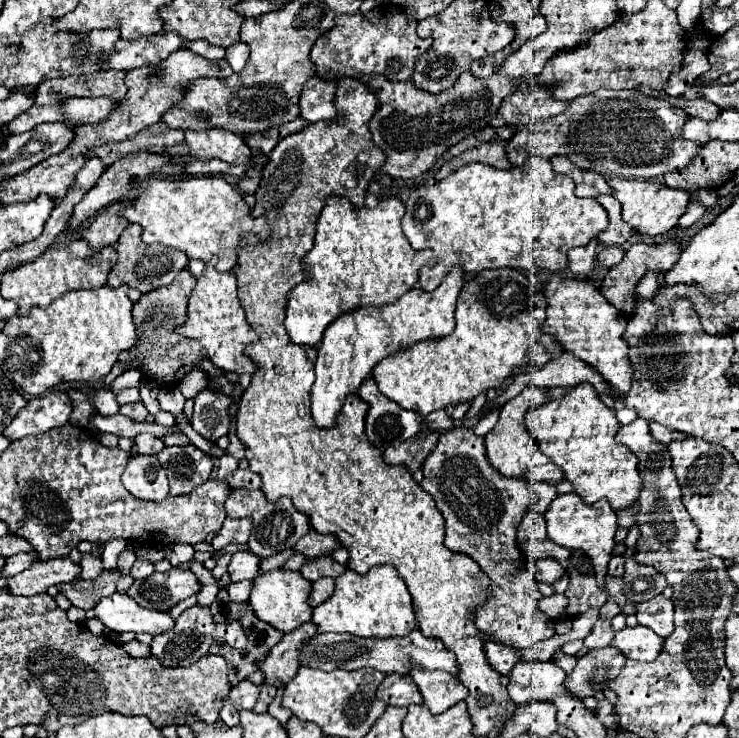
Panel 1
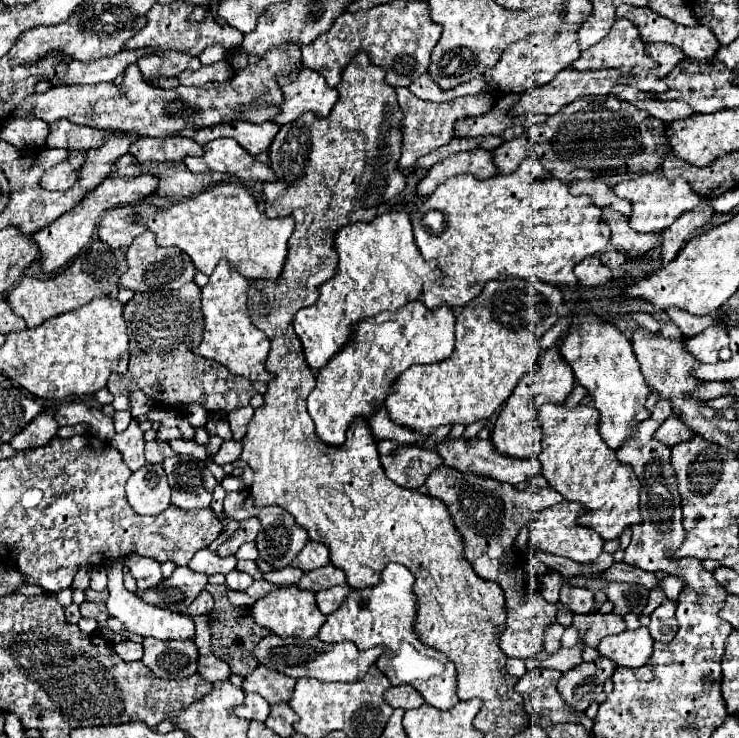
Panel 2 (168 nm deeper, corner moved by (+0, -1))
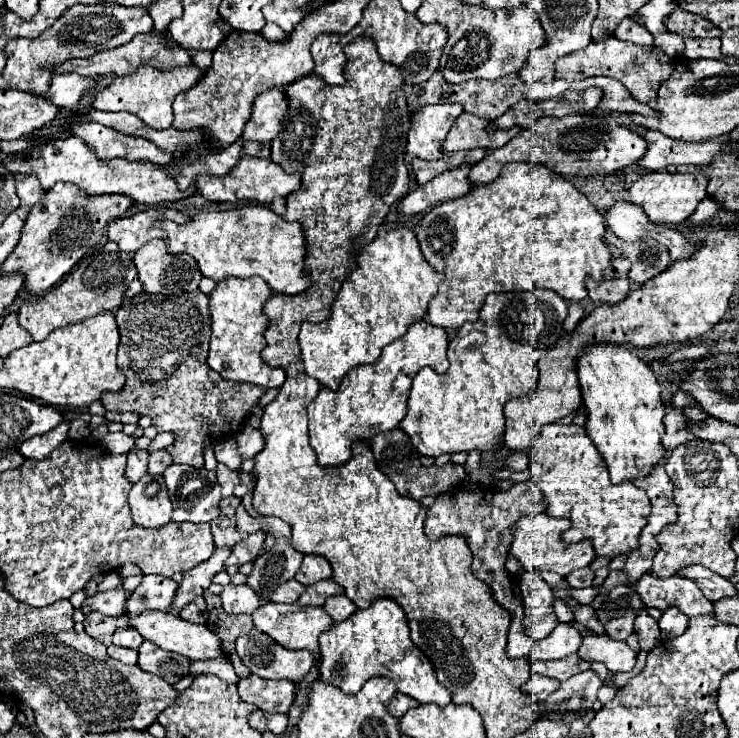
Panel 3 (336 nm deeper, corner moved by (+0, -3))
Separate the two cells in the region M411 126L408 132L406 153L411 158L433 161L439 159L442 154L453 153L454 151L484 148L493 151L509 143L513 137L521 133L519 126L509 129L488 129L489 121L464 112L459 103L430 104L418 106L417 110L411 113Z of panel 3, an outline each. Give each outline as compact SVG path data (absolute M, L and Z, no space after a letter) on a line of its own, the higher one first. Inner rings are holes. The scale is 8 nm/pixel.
M459 103L418 106L411 113L406 153L421 160L439 159L447 132L463 112Z
M467 112L461 113L461 116L457 117L447 132L441 149L442 154L476 148L493 151L509 143L513 137L522 131L519 126L490 130L488 129L489 125L490 122L481 117L476 117Z

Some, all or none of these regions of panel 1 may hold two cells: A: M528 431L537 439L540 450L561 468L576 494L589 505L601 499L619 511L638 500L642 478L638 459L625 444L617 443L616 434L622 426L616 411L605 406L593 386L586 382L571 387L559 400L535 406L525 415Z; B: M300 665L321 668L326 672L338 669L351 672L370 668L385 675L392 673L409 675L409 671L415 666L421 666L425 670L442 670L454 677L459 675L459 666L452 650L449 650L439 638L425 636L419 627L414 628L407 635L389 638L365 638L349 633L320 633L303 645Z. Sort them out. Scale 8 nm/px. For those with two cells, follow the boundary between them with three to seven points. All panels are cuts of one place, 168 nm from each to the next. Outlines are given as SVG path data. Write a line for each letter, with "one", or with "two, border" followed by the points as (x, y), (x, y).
A: one
B: one

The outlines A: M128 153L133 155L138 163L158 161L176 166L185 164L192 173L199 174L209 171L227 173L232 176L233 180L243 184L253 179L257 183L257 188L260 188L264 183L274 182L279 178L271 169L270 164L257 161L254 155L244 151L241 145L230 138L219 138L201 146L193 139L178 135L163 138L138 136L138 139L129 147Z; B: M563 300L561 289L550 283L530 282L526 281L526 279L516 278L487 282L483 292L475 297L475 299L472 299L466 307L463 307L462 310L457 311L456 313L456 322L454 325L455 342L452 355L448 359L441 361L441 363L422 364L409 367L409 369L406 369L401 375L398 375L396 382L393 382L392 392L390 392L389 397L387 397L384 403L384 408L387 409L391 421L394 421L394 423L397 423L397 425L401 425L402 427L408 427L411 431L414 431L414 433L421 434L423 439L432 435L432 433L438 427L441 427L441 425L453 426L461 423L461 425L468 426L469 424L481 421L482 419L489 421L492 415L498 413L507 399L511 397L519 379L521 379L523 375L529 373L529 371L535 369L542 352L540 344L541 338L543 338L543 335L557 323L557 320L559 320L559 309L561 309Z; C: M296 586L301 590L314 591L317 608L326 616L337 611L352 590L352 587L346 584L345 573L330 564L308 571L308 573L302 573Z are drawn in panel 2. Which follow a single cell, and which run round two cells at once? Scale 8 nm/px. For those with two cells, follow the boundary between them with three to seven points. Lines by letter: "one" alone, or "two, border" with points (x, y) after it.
A: two, border (204, 146), (200, 156), (188, 156), (183, 161), (184, 163)
B: one
C: two, border (346, 584), (330, 586), (316, 593)

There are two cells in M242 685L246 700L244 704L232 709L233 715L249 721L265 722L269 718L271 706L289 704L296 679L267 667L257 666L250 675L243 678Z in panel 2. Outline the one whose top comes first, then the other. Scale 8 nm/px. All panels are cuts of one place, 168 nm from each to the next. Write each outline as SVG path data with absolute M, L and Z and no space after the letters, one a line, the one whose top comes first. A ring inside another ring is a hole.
M257 666L250 675L243 678L242 685L242 691L245 694L257 694L273 706L279 703L289 704L296 679L267 669L267 667Z
M246 694L244 704L232 709L232 713L236 717L261 722L265 722L269 718L270 712L271 706L269 703L266 703L265 699L257 694Z

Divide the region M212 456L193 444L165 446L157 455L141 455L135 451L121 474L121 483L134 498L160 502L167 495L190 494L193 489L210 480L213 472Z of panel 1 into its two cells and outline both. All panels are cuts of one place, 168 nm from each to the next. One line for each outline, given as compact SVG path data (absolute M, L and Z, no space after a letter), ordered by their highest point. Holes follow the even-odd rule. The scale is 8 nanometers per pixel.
M193 444L165 446L157 456L167 473L169 495L190 494L211 478L214 467L212 456Z
M131 452L120 478L134 498L160 502L169 495L170 483L157 455Z

